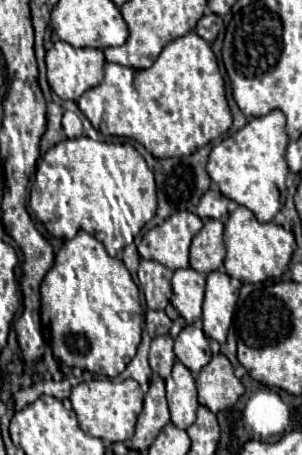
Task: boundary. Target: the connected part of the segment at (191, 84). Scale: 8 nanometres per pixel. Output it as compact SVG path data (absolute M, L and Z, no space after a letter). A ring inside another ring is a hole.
M196 32L172 40L148 70L132 70L122 68L120 64L106 62L104 80L96 88L90 88L82 94L82 98L78 100L78 108L96 130L106 128L106 134L134 138L154 158L190 156L198 148L226 134L232 126L232 114L224 94L224 80L220 76L214 52L210 50L210 44L202 40Z

